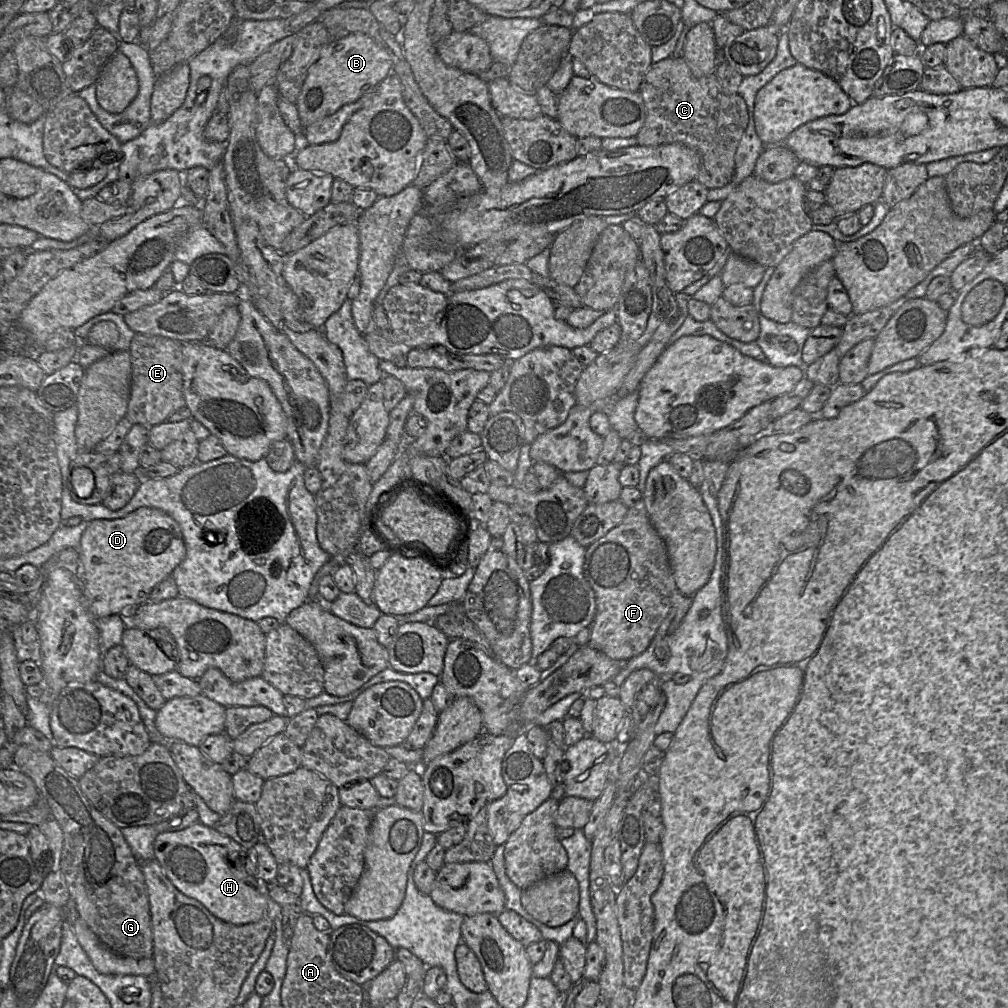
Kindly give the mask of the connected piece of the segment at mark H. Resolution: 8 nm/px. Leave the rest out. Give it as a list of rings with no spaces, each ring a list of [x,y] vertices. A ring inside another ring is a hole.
[[[199,821],[180,831],[158,833],[154,841],[154,857],[162,867],[166,876],[173,883],[173,885],[186,896],[198,900],[211,912],[211,914],[213,914],[218,919],[235,925],[243,925],[243,924],[258,922],[263,917],[269,915],[272,909],[275,908],[275,904],[271,901],[268,894],[268,886],[269,886],[268,883],[262,879],[257,878],[256,876],[250,875],[246,871],[246,868],[245,868],[246,858],[247,858],[246,851],[247,850],[244,850],[244,848],[240,844],[235,842],[230,837],[219,833],[214,828],[208,827],[200,823]],[[232,852],[239,853],[240,855],[238,856],[238,858],[241,856],[240,859],[238,859],[237,865],[233,865],[233,866],[230,864],[230,861],[229,861],[229,854]]]

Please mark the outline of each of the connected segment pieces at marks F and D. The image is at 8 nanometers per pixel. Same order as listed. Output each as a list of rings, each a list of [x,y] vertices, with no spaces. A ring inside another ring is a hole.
[[[643,498],[628,509],[619,525],[586,547],[583,572],[596,600],[588,644],[615,660],[628,661],[644,652],[670,609],[685,596],[676,586],[665,543],[650,522]]]
[[[145,507],[120,519],[90,521],[78,552],[83,596],[95,619],[120,615],[126,607],[148,602],[153,588],[171,576],[186,554],[177,522],[161,510]]]

